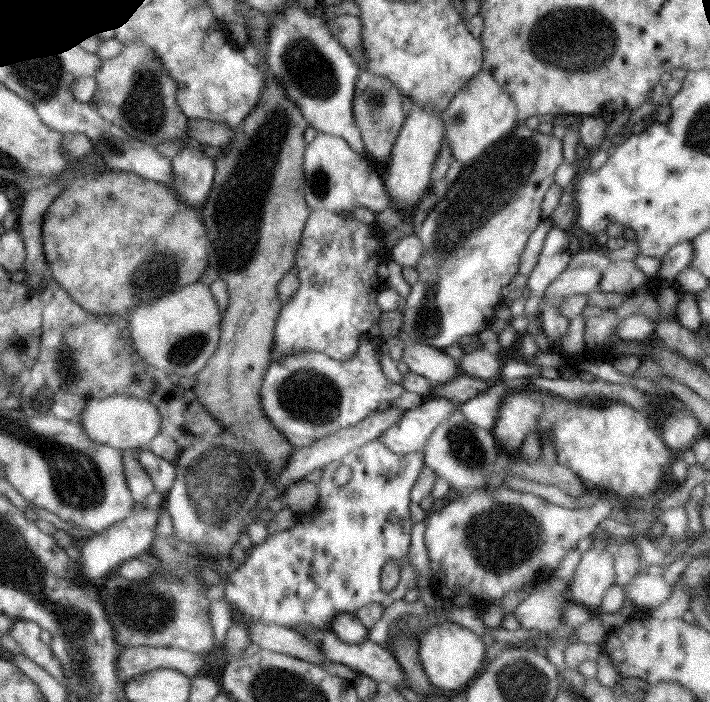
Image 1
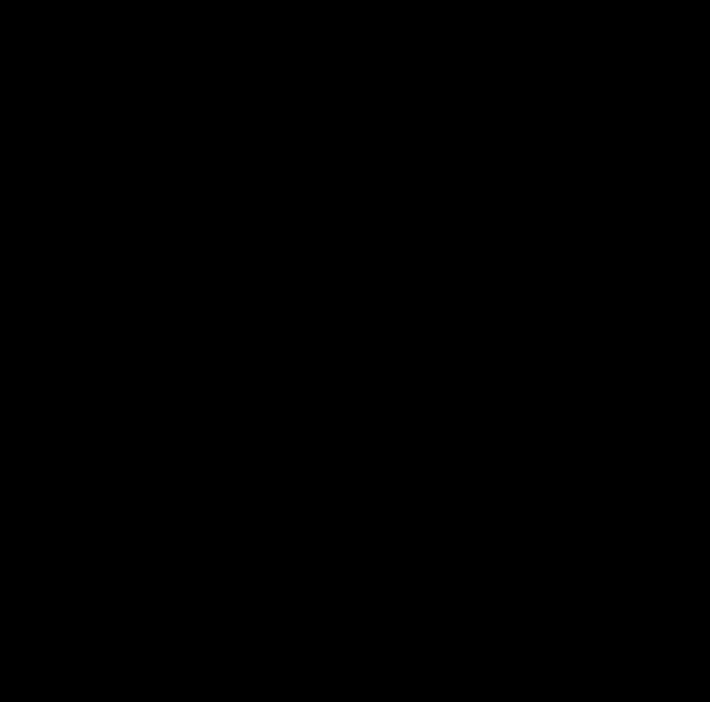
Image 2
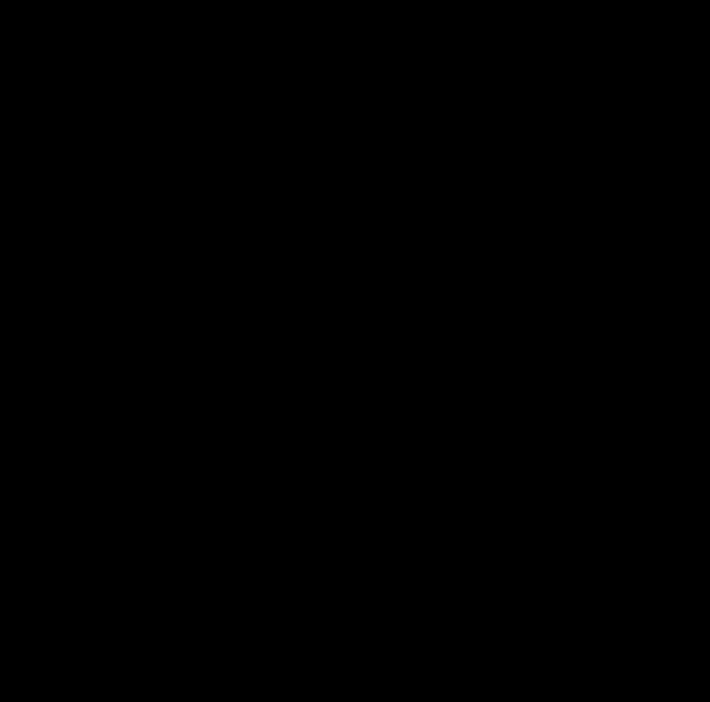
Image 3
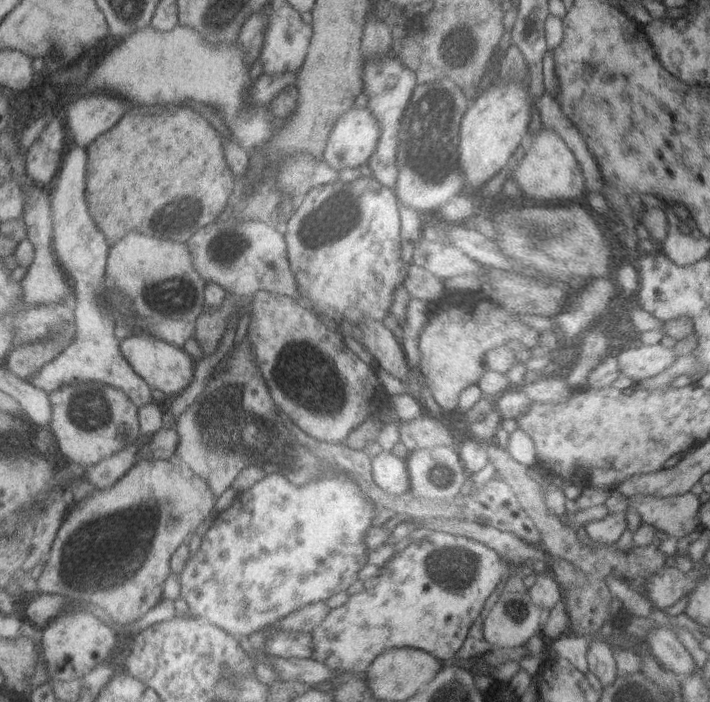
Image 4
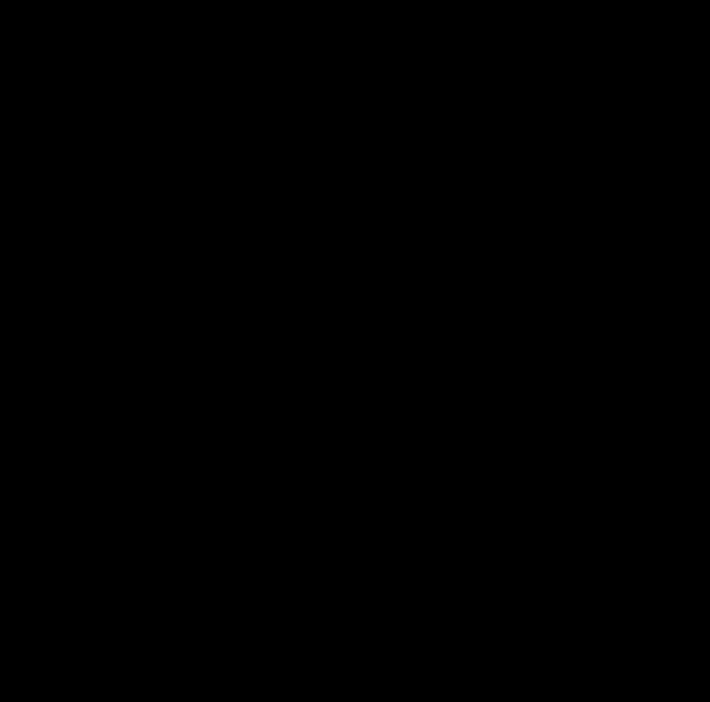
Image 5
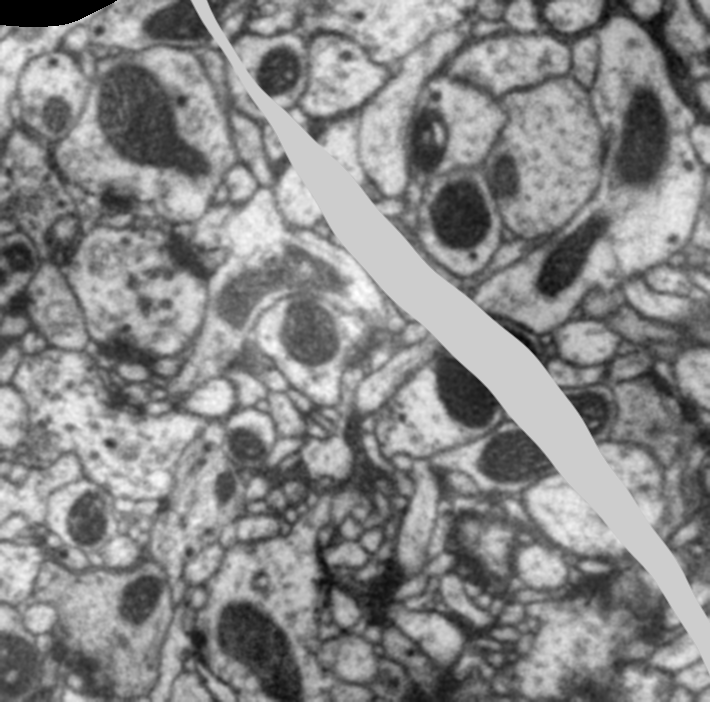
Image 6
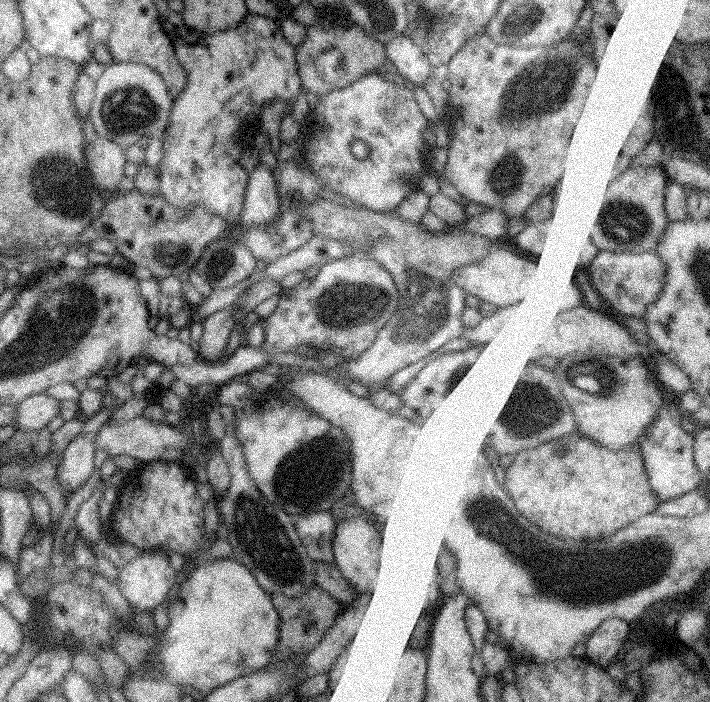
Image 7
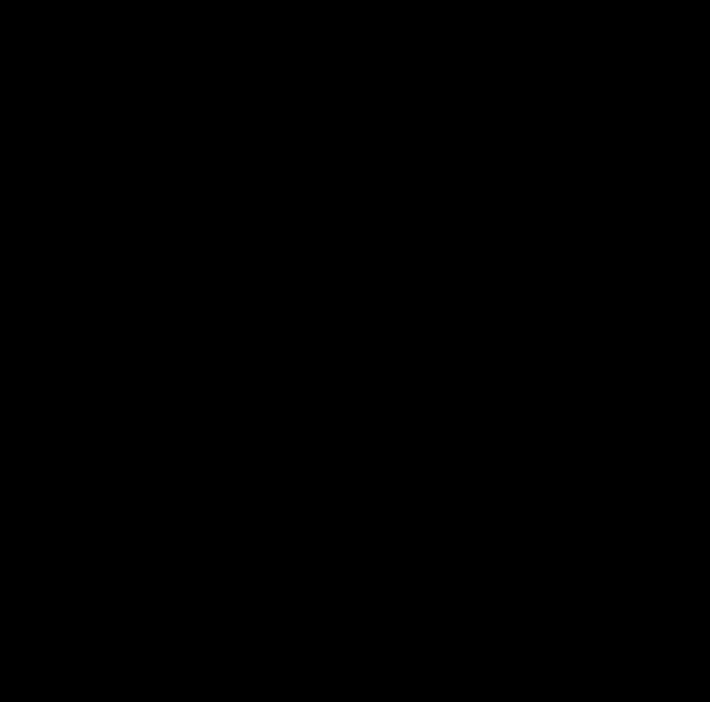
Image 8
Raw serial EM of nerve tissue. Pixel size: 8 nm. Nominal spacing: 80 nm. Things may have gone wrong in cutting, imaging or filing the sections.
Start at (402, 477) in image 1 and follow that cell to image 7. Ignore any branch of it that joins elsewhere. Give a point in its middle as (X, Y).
(384, 116)

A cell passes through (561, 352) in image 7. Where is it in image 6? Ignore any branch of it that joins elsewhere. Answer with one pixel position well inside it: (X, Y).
(381, 137)

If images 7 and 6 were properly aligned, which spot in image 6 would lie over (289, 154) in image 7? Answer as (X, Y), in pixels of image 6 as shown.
(148, 371)

